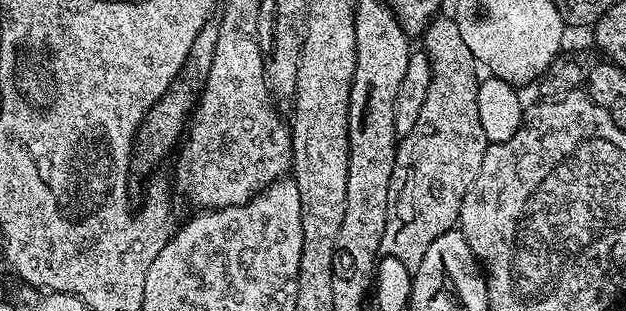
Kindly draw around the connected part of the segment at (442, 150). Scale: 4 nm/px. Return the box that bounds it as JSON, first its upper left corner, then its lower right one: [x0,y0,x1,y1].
[380,16,489,271]

